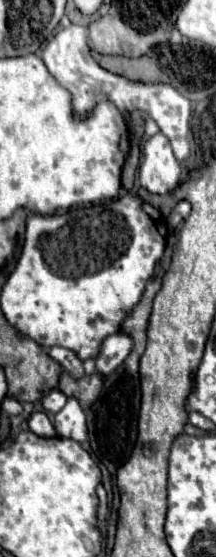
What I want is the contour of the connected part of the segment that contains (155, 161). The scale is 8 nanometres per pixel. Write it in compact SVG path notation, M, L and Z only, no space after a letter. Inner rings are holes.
M156 133L146 139L142 147L142 159L138 179L150 193L170 193L180 181L180 163L176 161L170 141L164 133Z

